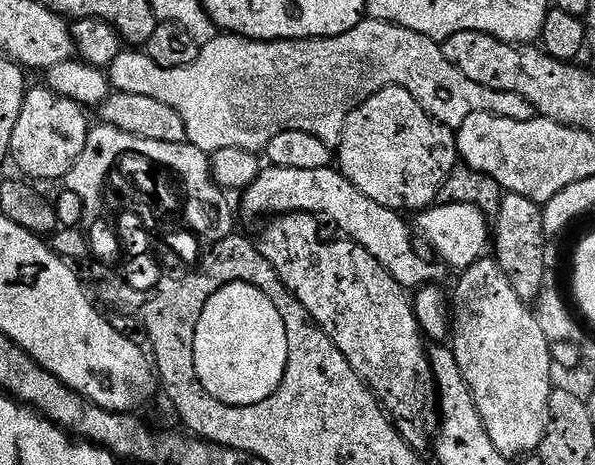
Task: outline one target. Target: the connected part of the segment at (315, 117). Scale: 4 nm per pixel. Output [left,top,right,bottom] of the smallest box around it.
[108,19,536,155]

